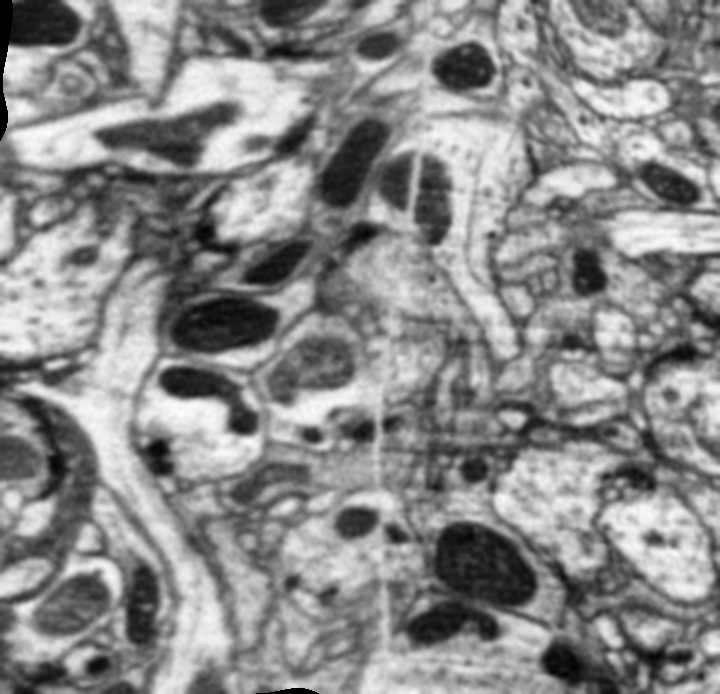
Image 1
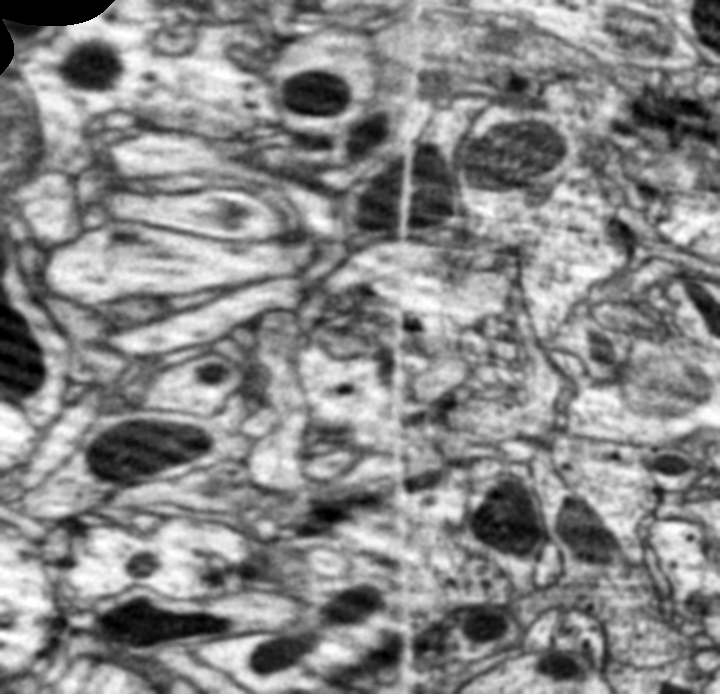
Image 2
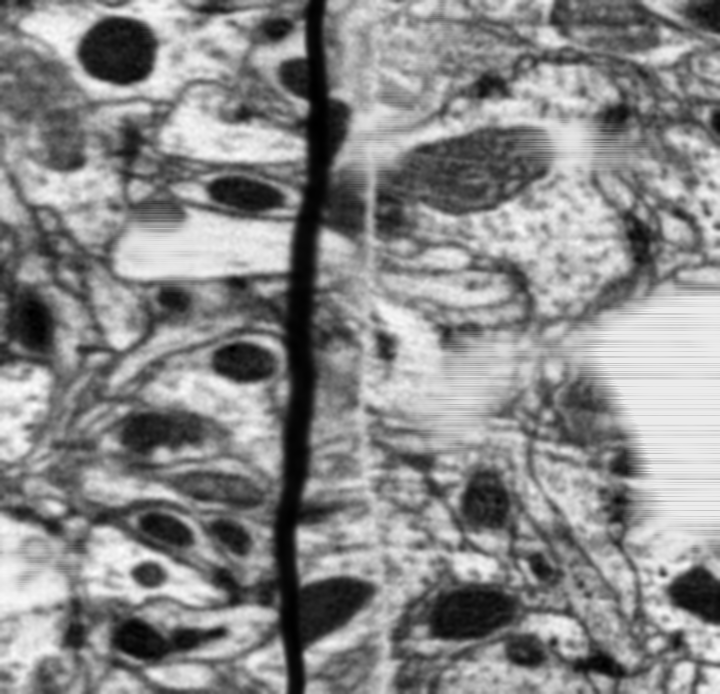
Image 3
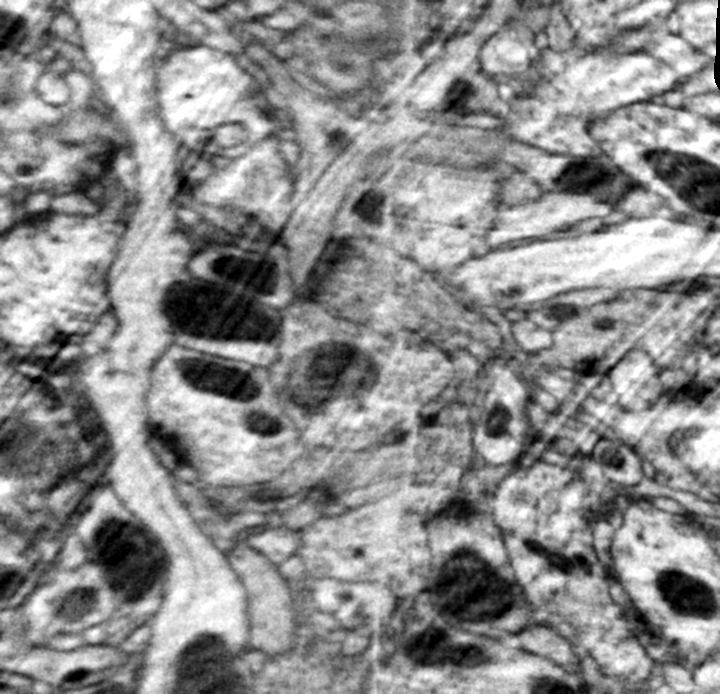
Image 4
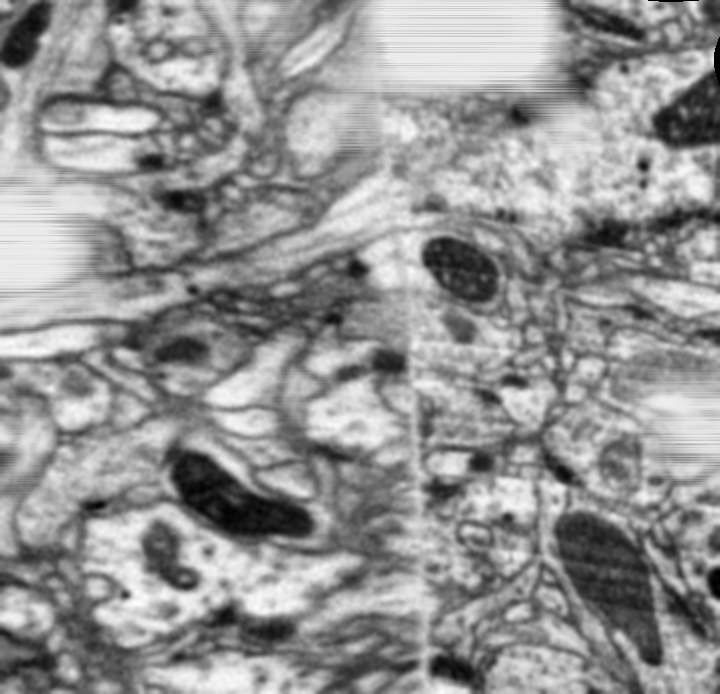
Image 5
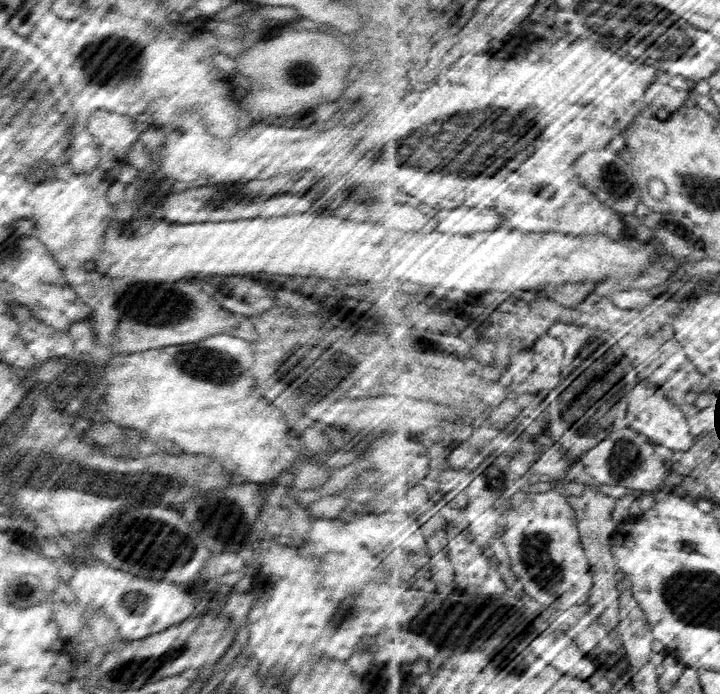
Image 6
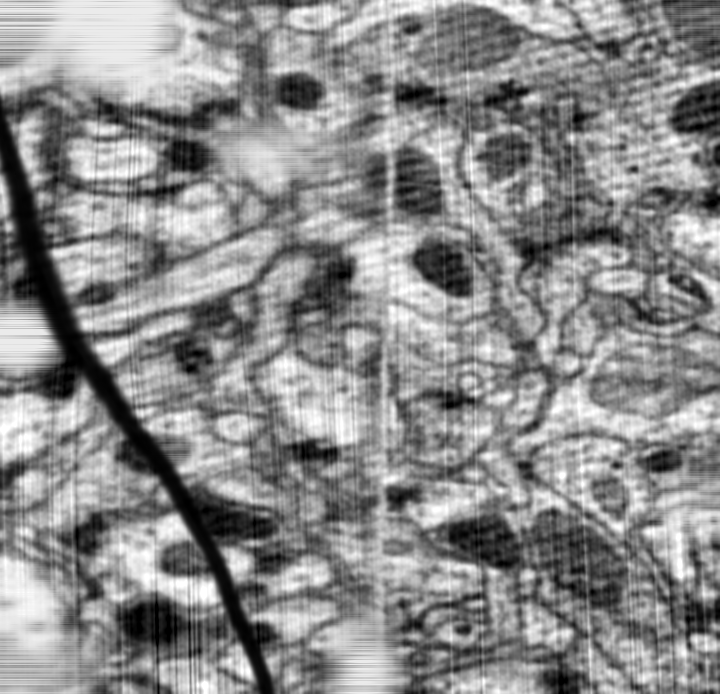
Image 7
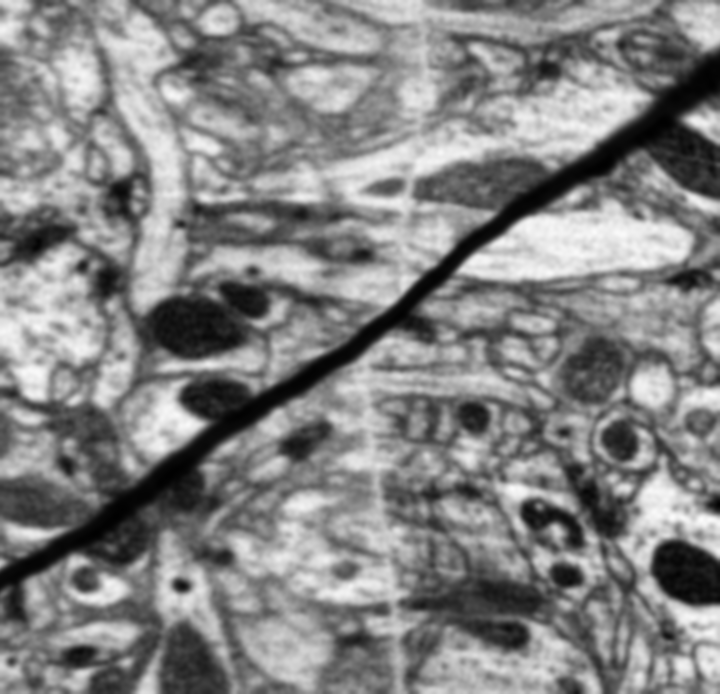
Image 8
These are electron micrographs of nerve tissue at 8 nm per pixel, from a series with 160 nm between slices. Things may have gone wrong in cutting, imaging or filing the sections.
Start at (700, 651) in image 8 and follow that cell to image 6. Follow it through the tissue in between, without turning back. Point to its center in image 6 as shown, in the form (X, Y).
(719, 689)

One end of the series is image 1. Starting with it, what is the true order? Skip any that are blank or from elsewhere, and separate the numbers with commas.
1, 4, 8, 6, 3, 2, 7, 5

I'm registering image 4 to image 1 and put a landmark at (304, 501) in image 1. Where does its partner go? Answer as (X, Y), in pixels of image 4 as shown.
(327, 504)

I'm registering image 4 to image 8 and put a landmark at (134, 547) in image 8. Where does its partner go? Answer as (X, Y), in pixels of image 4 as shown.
(158, 565)

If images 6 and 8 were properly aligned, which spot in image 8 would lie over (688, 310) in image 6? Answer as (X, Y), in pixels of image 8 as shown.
(705, 295)

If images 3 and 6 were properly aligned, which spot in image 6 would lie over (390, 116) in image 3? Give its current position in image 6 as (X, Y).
(407, 95)

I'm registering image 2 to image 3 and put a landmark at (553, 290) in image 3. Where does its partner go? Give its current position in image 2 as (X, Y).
(544, 276)

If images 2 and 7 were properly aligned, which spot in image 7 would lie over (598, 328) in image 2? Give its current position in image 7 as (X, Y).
(592, 325)

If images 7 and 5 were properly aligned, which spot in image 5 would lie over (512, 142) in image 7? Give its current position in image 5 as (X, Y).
(508, 131)

